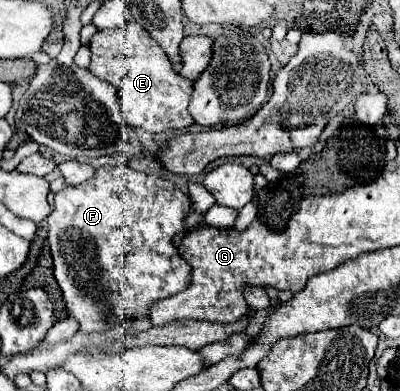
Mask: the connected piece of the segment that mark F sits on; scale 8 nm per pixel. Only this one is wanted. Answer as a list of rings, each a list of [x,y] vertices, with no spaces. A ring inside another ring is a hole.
[[[121,165],[99,167],[89,181],[63,187],[55,195],[55,209],[47,219],[55,279],[63,291],[69,315],[81,325],[79,331],[103,333],[137,313],[147,317],[151,303],[187,289],[191,281],[191,267],[185,259],[181,259],[171,241],[177,233],[185,231],[187,215],[189,197],[173,181],[137,173]]]

